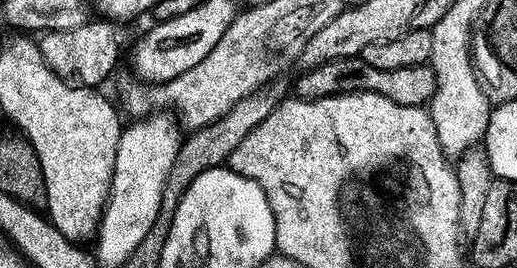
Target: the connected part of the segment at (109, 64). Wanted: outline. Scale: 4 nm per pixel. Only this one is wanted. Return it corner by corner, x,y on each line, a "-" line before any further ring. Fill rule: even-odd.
105,18
90,19
74,29
46,31
39,40
39,47
47,66
56,76
77,86
101,86
113,72
121,56
121,40
117,37
116,23

